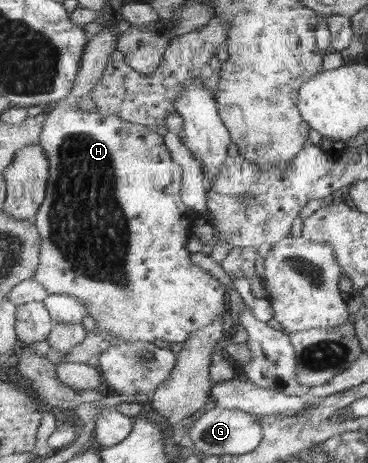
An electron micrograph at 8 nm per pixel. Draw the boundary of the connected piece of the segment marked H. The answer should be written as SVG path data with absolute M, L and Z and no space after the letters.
M116 29L107 30L99 32L87 43L76 87L65 99L59 102L59 106L48 113L47 120L45 120L40 144L45 148L47 158L49 158L50 180L47 184L47 197L34 219L34 223L41 232L41 263L39 263L33 278L39 284L43 284L49 294L65 294L79 298L83 304L87 304L87 315L93 317L96 326L107 330L113 336L119 336L120 341L143 340L153 343L155 339L160 339L167 341L169 344L183 343L197 329L209 326L221 315L227 315L229 295L226 295L227 287L219 281L219 278L209 273L209 271L205 271L203 267L195 265L191 259L192 253L187 252L187 249L185 249L188 239L187 234L191 233L193 219L198 215L183 201L183 167L173 159L163 135L159 135L152 127L129 123L121 119L121 117L117 117L117 115L105 116L98 111L88 112L80 108L80 101L91 97L96 85L103 78L107 65L109 65L111 54L115 49L118 49L119 38L120 34Z

